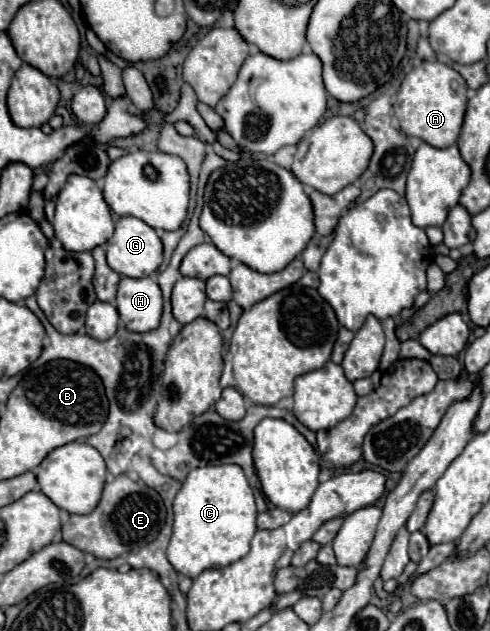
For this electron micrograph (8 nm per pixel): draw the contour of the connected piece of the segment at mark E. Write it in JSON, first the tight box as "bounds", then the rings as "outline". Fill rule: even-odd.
{"bounds":[63,474,165,560],"outline":[[[121,474],[105,484],[103,496],[91,514],[71,514],[71,518],[63,524],[63,540],[83,552],[93,554],[95,558],[111,560],[153,542],[163,524],[165,504],[161,496],[141,480],[135,482],[129,476]]]}

